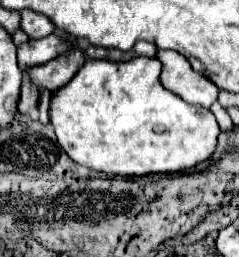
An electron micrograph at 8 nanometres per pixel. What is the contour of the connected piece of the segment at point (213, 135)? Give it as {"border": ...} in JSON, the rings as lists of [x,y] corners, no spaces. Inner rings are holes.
{"border":[[[138,56],[130,62],[112,62],[112,60],[86,60],[78,70],[74,80],[58,92],[54,92],[50,104],[50,124],[58,136],[64,152],[86,168],[112,174],[112,176],[152,176],[152,174],[170,174],[194,168],[206,162],[218,144],[220,126],[216,116],[198,104],[188,104],[174,92],[166,90],[160,82],[162,64],[158,58]]]}

